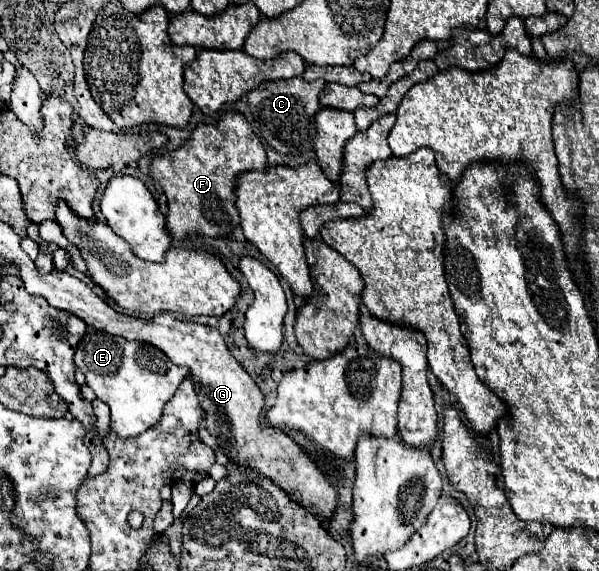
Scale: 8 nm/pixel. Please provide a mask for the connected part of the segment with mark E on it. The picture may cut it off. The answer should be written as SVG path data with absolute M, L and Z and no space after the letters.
M90 329L76 347L76 367L84 371L86 385L100 401L110 407L110 431L118 437L134 437L156 425L164 405L172 399L178 385L188 377L188 369L176 367L160 349L136 341L124 341Z

